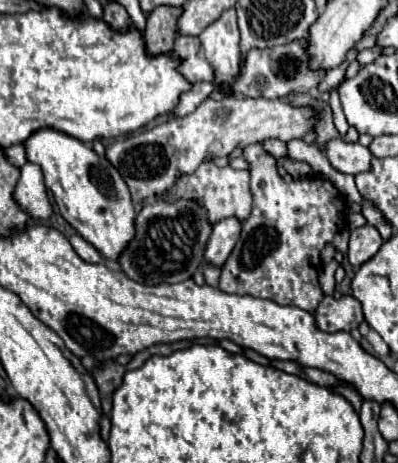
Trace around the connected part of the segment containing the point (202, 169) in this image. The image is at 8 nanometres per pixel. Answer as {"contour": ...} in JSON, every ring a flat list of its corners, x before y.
{"contour":[[203,162,195,174,179,178,179,184,175,188,175,194,165,194,167,200,177,200,177,198,195,198,201,200,203,206,209,210,211,222,219,222,223,218,239,218,245,220,251,212,251,190,249,190,249,174,243,170,235,170,231,166,227,168,217,168,213,162]]}

